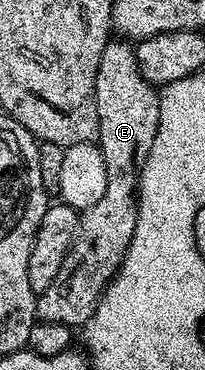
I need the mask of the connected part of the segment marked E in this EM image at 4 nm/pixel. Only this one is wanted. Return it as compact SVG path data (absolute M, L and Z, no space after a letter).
M113 39L106 46L106 50L102 50L102 62L98 62L98 78L96 79L96 109L100 127L98 143L102 150L102 158L106 162L106 194L102 194L102 198L94 202L94 206L80 212L80 225L76 231L76 237L54 282L50 282L50 286L46 286L46 290L38 293L36 298L37 321L58 322L70 329L83 326L91 318L96 309L96 303L100 301L100 295L104 293L109 282L116 277L116 272L124 260L138 218L136 202L140 187L140 170L158 134L160 93L150 82L146 82L146 78L141 74L136 61L135 47L123 39Z

